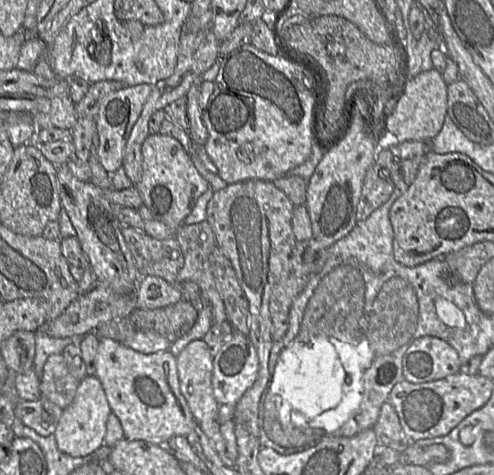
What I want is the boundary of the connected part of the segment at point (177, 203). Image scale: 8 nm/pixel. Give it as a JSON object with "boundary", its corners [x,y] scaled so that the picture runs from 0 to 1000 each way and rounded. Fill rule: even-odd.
{"boundary":[[[322,280],[304,282],[287,305],[287,354],[285,379],[267,392],[281,402],[314,463],[360,484],[403,415],[421,400],[421,381],[405,368],[364,299]]]}

